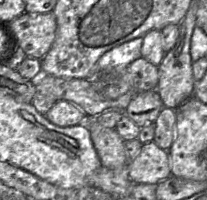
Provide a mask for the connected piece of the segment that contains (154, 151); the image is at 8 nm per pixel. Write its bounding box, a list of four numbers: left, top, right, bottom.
[128,142,171,184]

